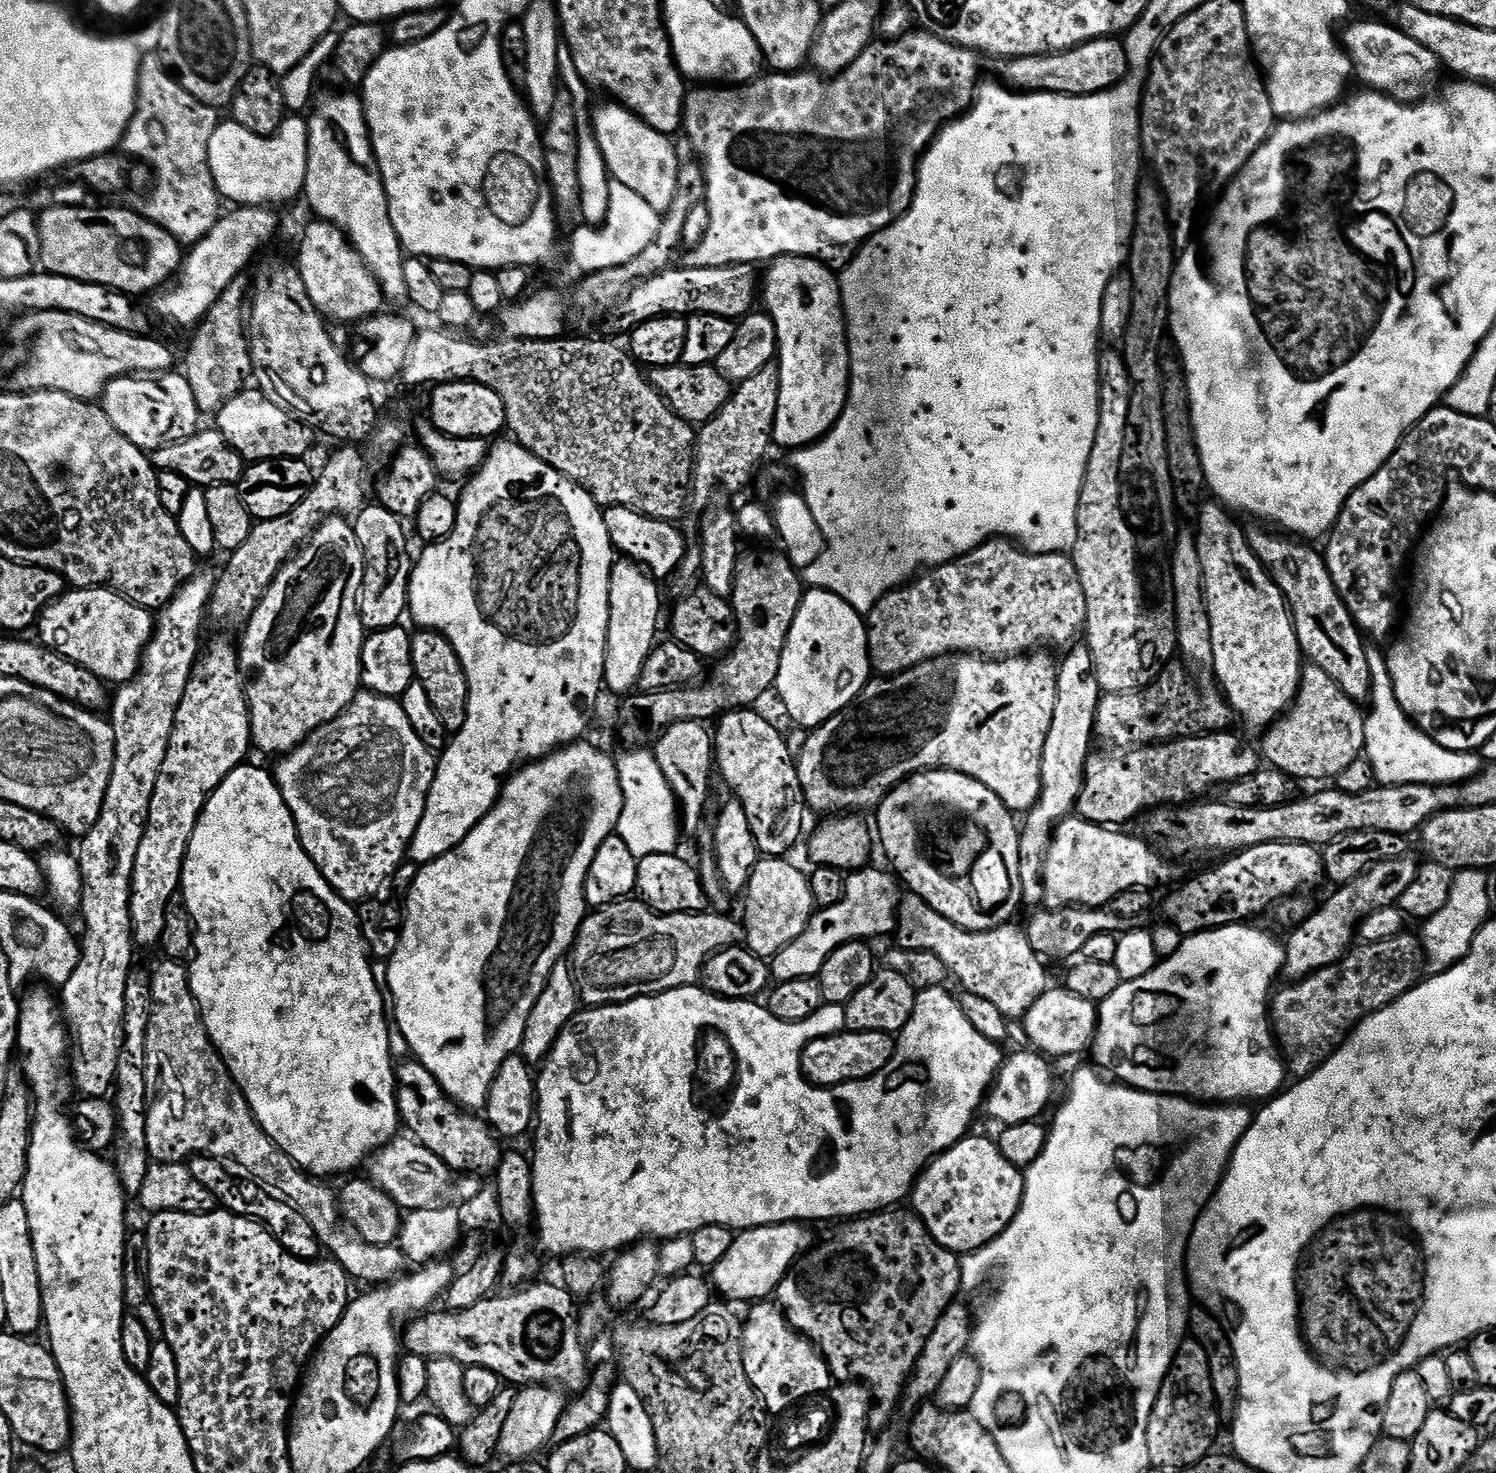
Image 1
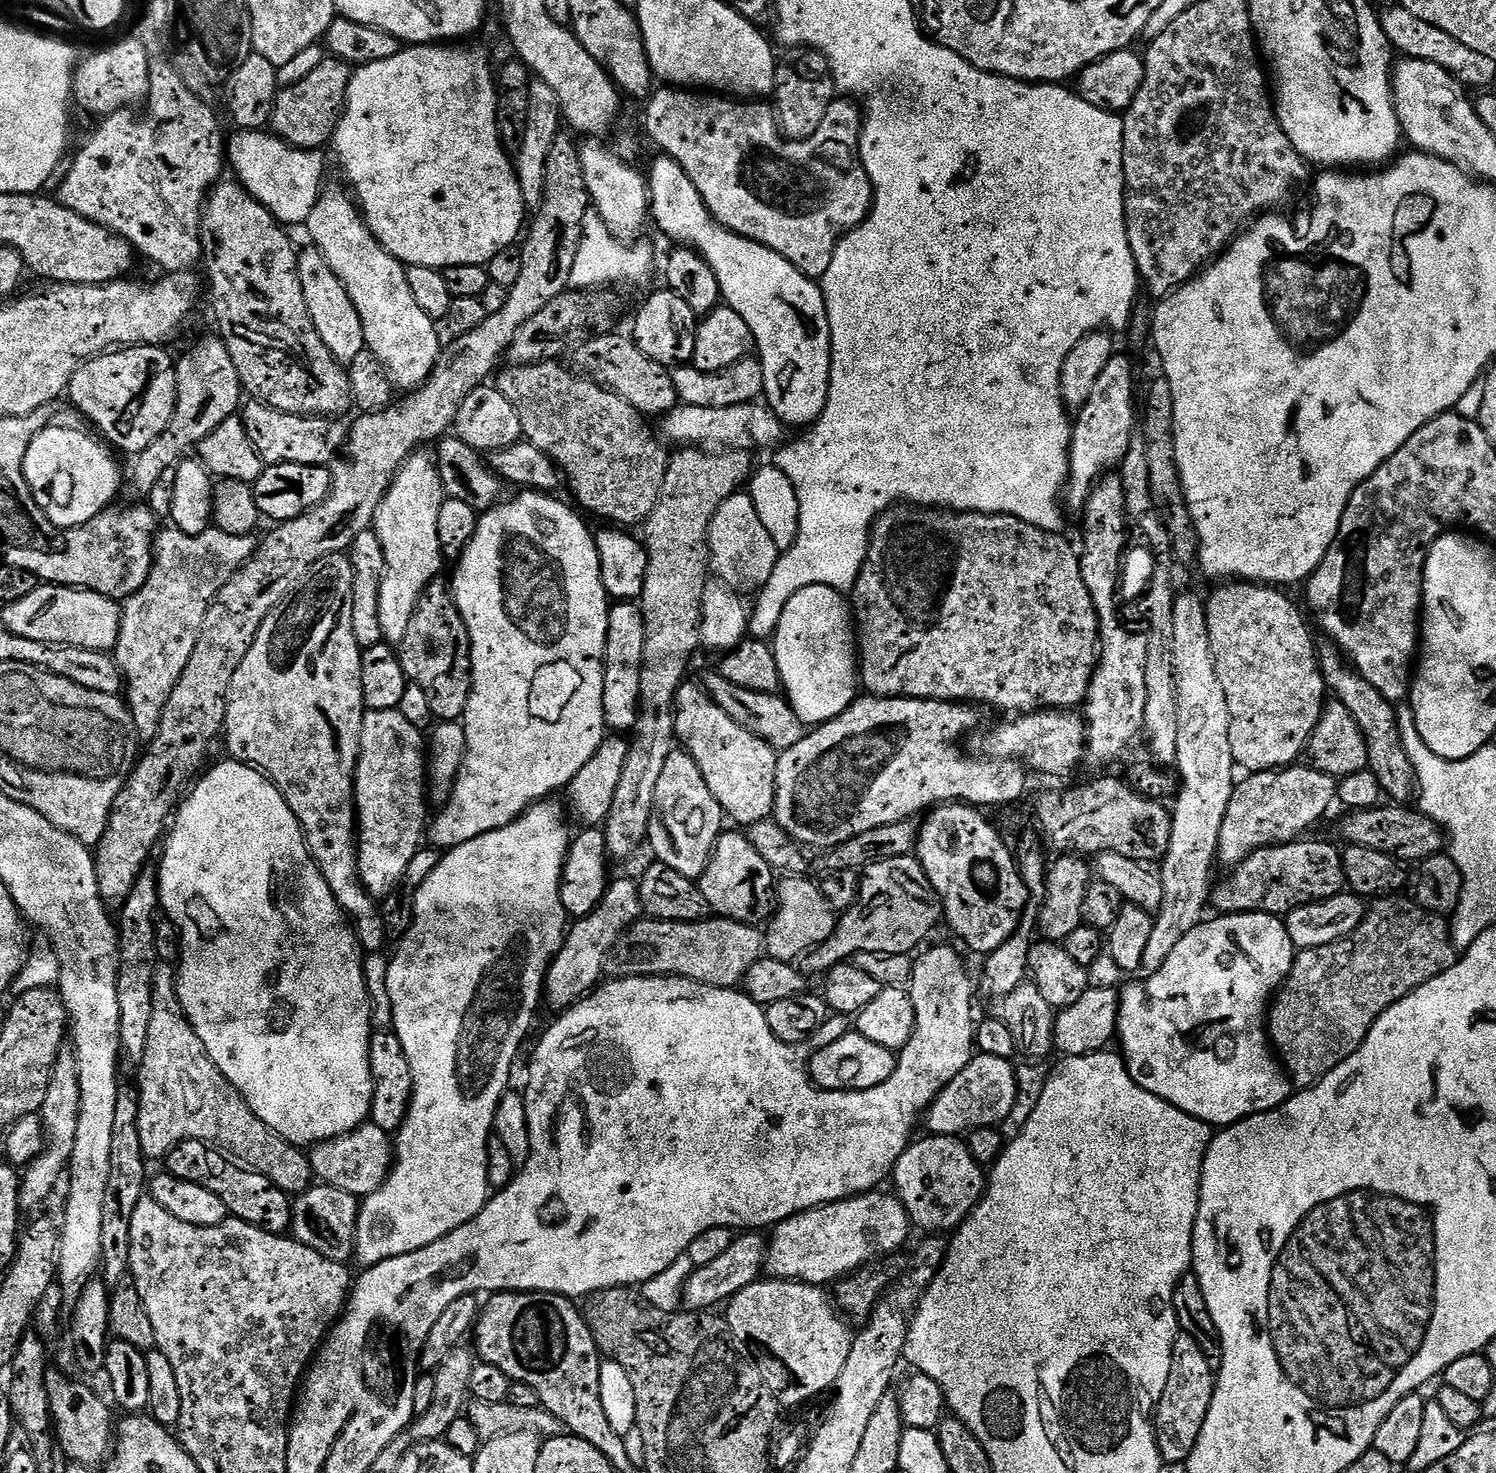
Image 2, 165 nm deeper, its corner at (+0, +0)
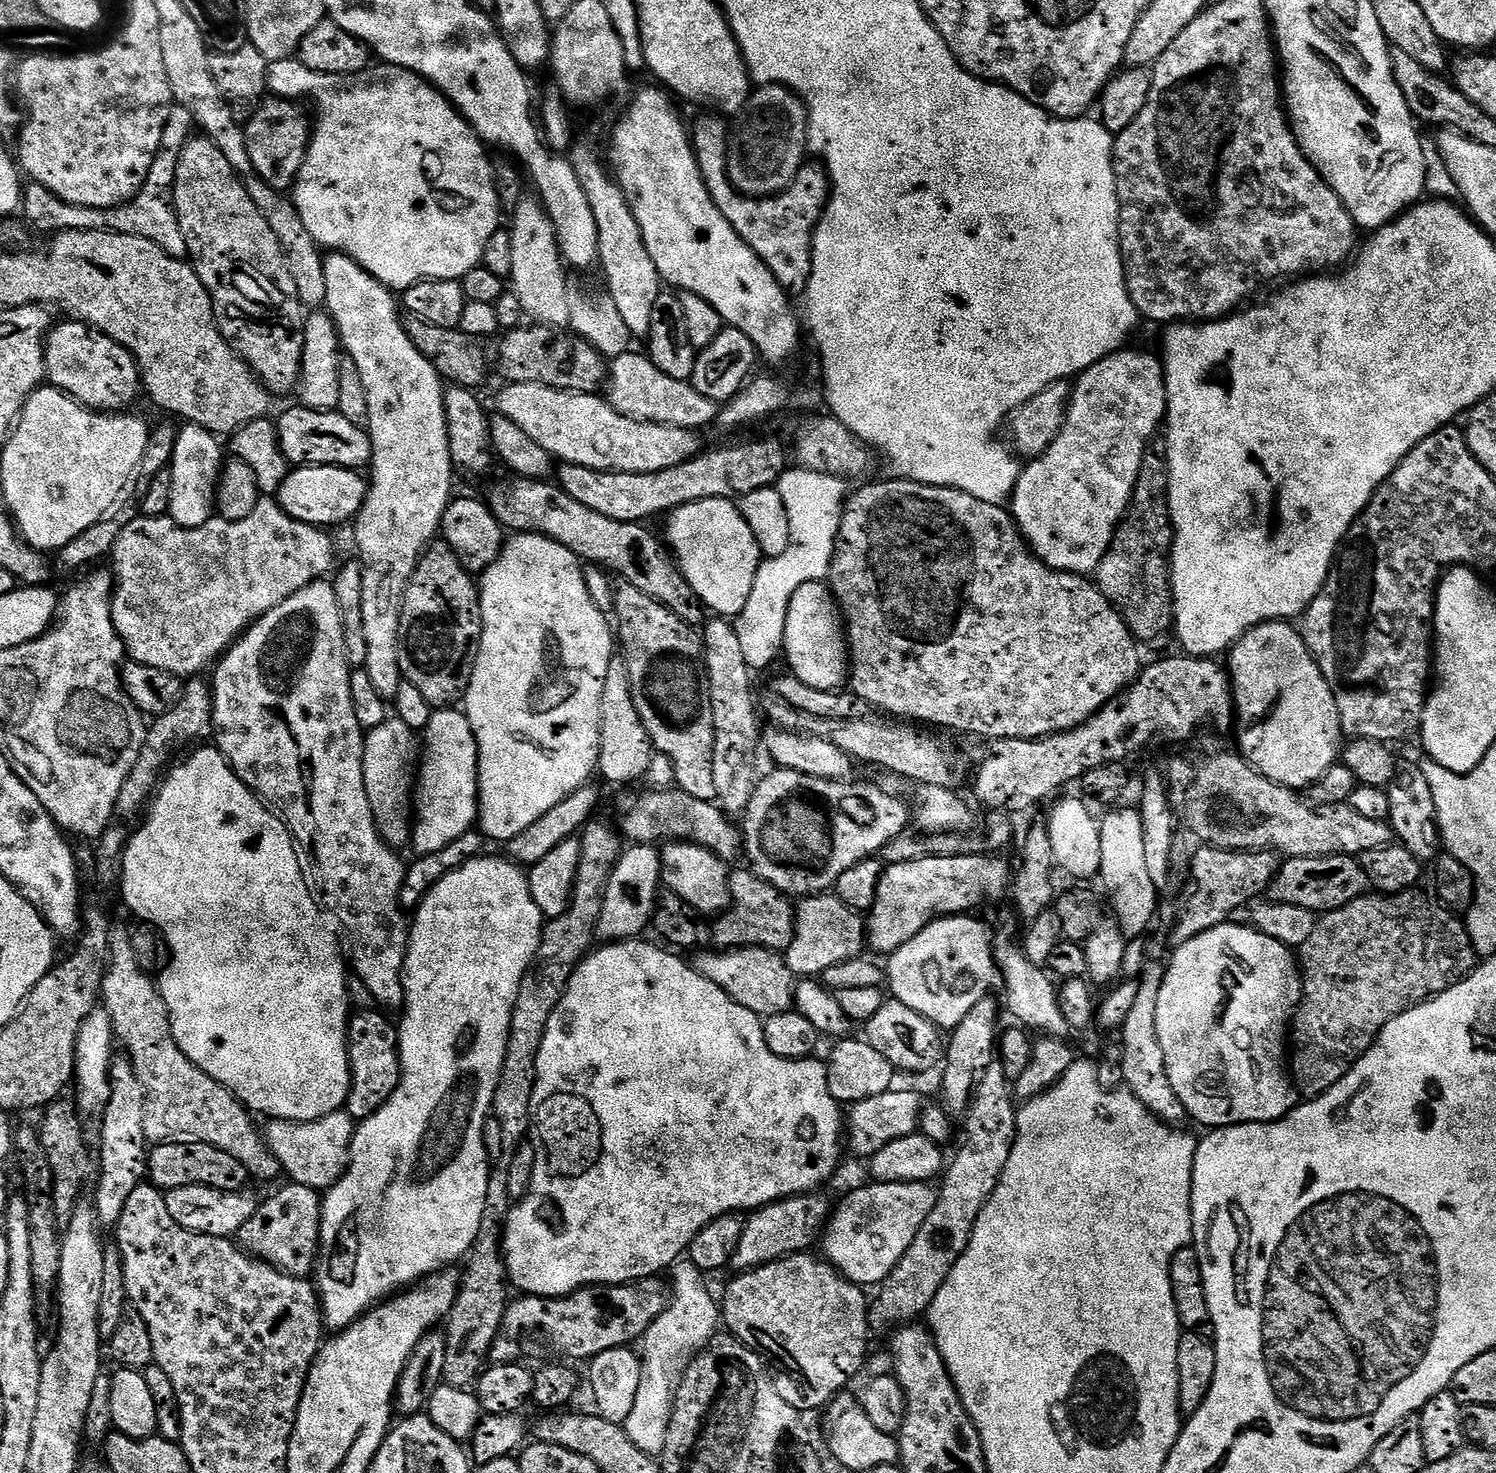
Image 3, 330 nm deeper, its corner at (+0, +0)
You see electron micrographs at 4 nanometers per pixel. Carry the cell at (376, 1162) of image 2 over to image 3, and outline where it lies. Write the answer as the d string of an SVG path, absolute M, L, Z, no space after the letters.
M347 1110L318 1118L314 1122L296 1124L293 1120L267 1121L268 1129L262 1135L268 1148L278 1158L283 1175L293 1184L310 1186L317 1190L333 1188L348 1168L348 1151L352 1145L352 1136L356 1133L357 1121Z

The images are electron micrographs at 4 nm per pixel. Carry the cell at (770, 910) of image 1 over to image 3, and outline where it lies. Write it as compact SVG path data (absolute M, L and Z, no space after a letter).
M834 894L805 896L795 905L796 933L786 950L788 969L796 978L820 978L830 966L855 960L866 948L866 920L853 912Z

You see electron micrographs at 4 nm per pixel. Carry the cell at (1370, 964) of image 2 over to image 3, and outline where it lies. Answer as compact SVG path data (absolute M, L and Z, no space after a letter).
M1409 890L1398 894L1390 894L1389 896L1383 894L1360 896L1357 900L1348 903L1344 908L1339 908L1337 912L1329 915L1325 919L1328 920L1325 924L1324 921L1317 923L1314 934L1310 934L1308 941L1298 949L1298 963L1304 982L1304 997L1300 999L1300 1007L1296 1010L1290 1029L1290 1075L1292 1083L1301 1097L1315 1098L1321 1096L1326 1090L1330 1090L1330 1086L1338 1083L1363 1058L1366 1050L1370 1050L1370 1046L1376 1041L1378 1034L1386 1026L1386 1022L1398 1018L1398 1014L1418 1006L1423 1000L1431 1000L1439 992L1450 990L1450 986L1465 980L1473 968L1476 967L1478 957L1474 946L1470 942L1467 923L1452 909L1444 907L1439 900L1433 898L1429 893L1428 897L1426 893L1420 891Z

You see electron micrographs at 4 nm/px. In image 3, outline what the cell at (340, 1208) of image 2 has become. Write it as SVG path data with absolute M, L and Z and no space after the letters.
M285 1183L285 1188L280 1188L276 1196L269 1200L261 1199L256 1206L256 1213L246 1218L244 1225L238 1233L239 1243L245 1252L257 1260L264 1260L268 1264L275 1264L281 1272L291 1276L311 1277L316 1270L316 1261L320 1259L320 1223L322 1222L322 1196L319 1191L310 1186Z

